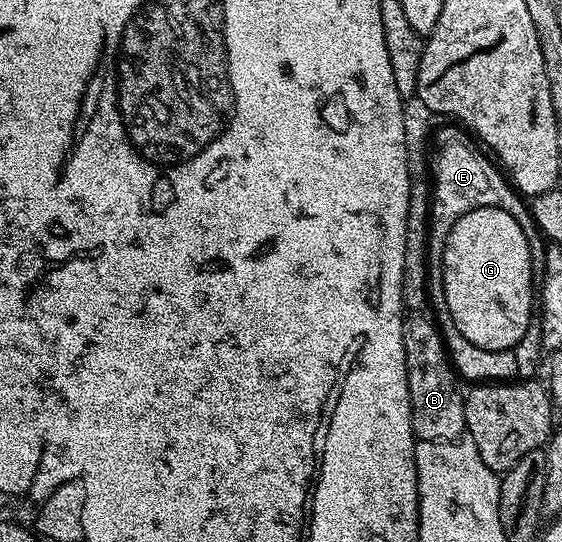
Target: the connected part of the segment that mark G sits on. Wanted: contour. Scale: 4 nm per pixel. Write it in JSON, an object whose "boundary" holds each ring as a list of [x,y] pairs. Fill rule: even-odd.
{"boundary":[[[479,207],[475,211],[467,211],[467,215],[463,215],[463,219],[459,219],[447,235],[443,267],[443,291],[447,295],[451,319],[455,319],[459,332],[470,343],[475,343],[475,347],[489,351],[513,350],[519,339],[523,339],[523,331],[527,331],[527,323],[531,319],[531,299],[535,295],[531,279],[531,247],[527,243],[527,235],[523,235],[523,227],[519,227],[519,223],[515,223],[515,219],[499,207]]]}

